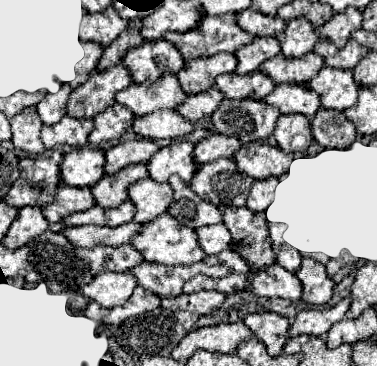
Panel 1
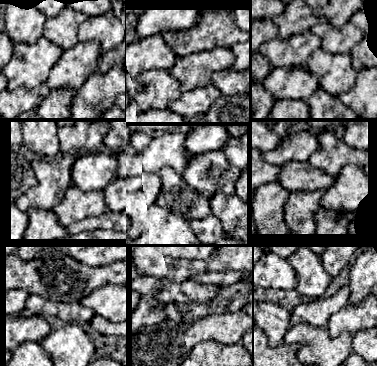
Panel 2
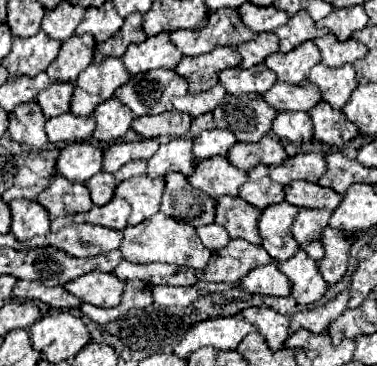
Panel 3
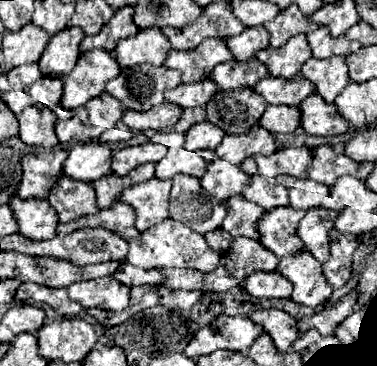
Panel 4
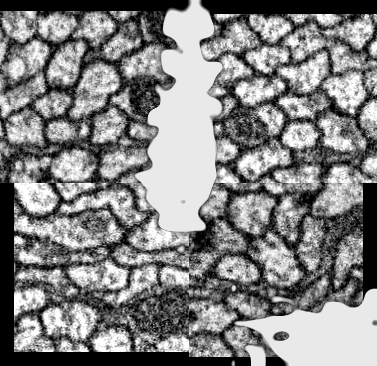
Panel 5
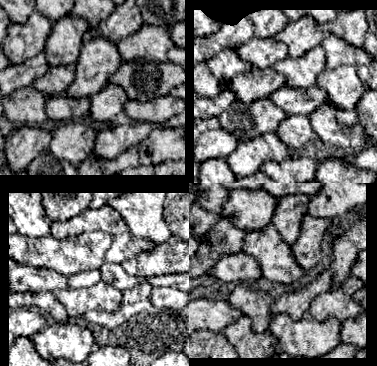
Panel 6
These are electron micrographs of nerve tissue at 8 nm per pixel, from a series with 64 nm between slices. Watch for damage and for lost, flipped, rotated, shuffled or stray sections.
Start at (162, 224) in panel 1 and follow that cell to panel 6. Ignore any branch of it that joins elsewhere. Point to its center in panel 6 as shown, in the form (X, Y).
(173, 257)

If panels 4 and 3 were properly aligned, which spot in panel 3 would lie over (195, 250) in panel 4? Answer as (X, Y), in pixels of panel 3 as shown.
(186, 246)

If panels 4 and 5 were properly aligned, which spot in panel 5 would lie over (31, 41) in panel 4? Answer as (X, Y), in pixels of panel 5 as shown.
(36, 56)

